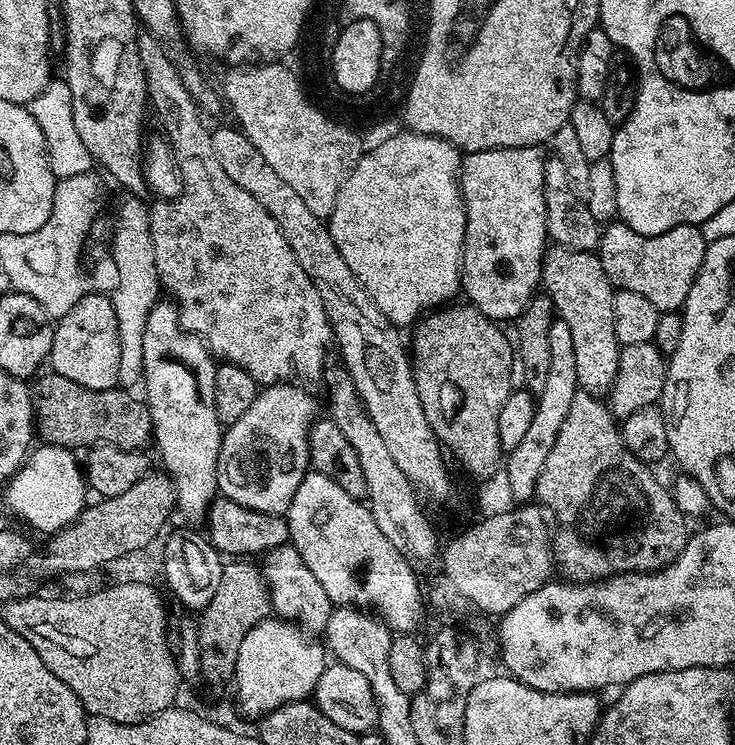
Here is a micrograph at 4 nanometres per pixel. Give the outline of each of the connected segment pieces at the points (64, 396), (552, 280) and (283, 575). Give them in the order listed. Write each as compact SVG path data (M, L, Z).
M48 370L35 377L31 391L38 436L44 444L73 450L91 450L101 444L109 444L135 452L147 449L147 444L151 443L152 416L147 403L140 398L135 400L133 393L123 387L90 390Z
M552 246L545 251L542 265L542 288L552 299L555 315L566 327L574 341L574 363L578 369L578 382L581 389L592 396L607 397L612 390L614 374L618 374L618 358L621 345L618 334L614 334L614 298L617 289L612 287L610 278L606 278L606 270L602 270L602 262L596 252L583 252Z
M291 543L282 544L263 553L263 560L262 575L264 585L268 588L271 611L279 619L288 620L309 634L323 633L328 627L328 619L334 605L326 590L322 590L322 586L319 585L318 578L314 578L310 566L302 562L302 556L298 554L298 550L292 547Z

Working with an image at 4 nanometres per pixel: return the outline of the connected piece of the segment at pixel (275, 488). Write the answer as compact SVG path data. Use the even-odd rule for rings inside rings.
M281 382L261 387L250 405L250 410L246 410L246 414L242 414L238 422L223 429L218 454L218 492L223 499L233 500L238 502L238 506L246 506L262 514L284 516L287 513L294 498L294 490L310 471L308 431L318 419L316 400L304 388L307 387L296 382Z

